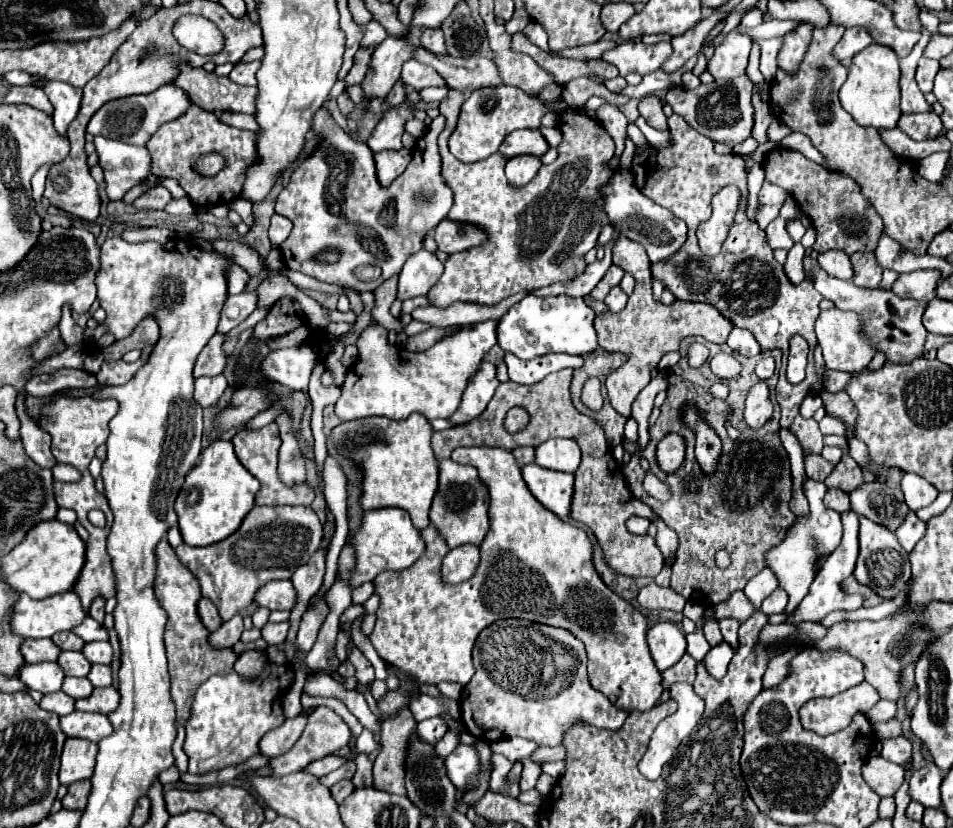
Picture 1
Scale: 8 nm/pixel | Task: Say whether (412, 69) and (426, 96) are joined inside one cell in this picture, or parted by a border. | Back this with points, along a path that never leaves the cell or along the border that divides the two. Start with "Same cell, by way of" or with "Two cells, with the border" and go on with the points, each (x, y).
Two cells, with the border (417, 90), (426, 87), (441, 87), (446, 85)

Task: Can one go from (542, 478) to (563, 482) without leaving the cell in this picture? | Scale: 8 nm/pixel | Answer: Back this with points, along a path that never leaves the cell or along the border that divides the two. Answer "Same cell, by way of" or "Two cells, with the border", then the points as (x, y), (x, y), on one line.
Same cell, by way of (552, 478)

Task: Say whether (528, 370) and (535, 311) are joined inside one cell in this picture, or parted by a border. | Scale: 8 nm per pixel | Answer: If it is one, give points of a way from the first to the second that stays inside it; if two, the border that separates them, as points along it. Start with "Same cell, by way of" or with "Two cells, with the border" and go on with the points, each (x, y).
Two cells, with the border (503, 351), (513, 353), (516, 357), (523, 360), (533, 360), (533, 358), (541, 357), (548, 353), (567, 353), (568, 355), (583, 356)

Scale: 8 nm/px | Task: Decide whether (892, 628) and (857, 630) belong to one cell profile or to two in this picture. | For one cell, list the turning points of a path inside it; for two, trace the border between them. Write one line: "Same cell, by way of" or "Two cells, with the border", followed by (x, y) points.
Same cell, by way of (874, 628)

